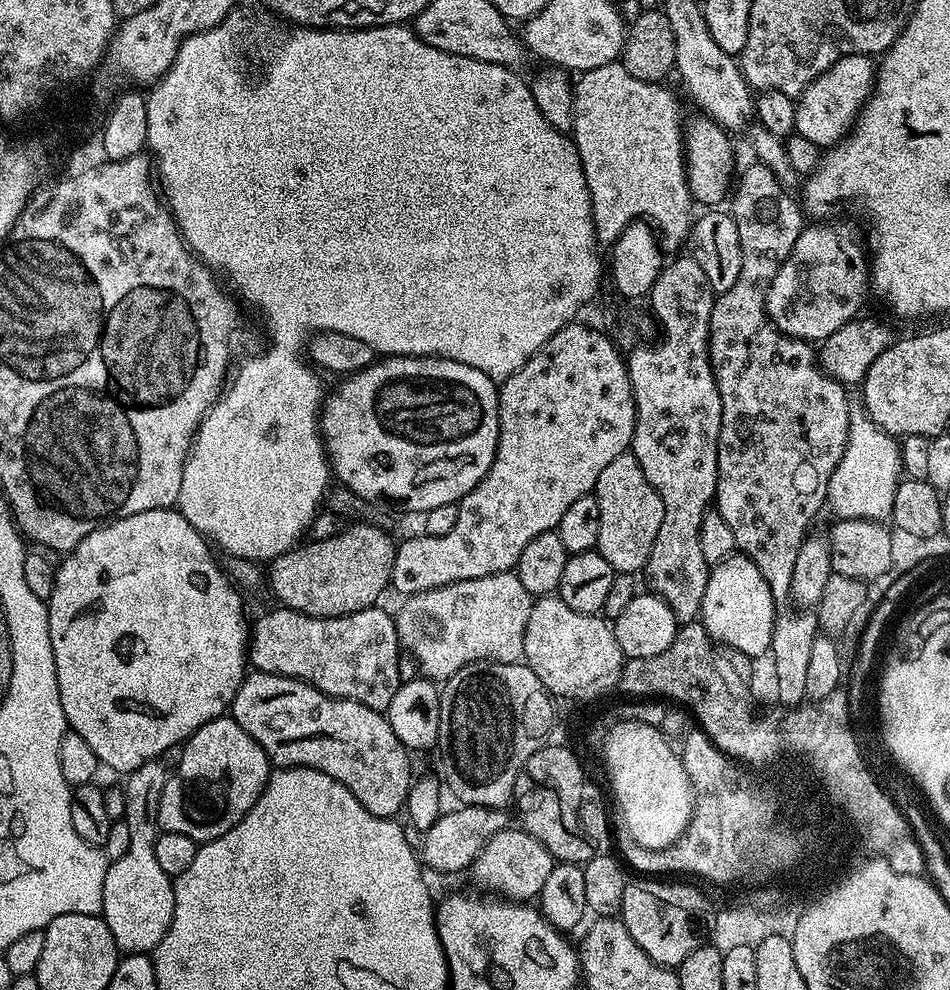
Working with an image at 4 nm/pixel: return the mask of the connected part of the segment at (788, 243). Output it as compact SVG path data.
M752 162L744 173L739 173L730 196L730 214L734 218L734 226L738 226L742 270L738 270L734 286L713 299L708 331L708 357L718 394L722 398L714 508L722 514L722 518L726 518L730 531L734 533L737 549L758 566L759 573L766 578L766 586L770 586L770 594L776 604L770 649L772 676L776 679L776 696L788 710L805 703L808 664L818 635L817 613L797 610L790 603L794 561L798 559L798 550L805 536L809 535L808 523L819 514L820 507L825 507L828 483L848 441L850 411L848 396L844 393L847 392L845 385L825 374L818 363L817 349L809 341L794 340L779 332L766 310L770 282L774 282L774 274L778 274L782 262L786 262L790 250L794 250L798 234L806 227L801 205L791 196L789 189L774 178L774 170L762 163Z

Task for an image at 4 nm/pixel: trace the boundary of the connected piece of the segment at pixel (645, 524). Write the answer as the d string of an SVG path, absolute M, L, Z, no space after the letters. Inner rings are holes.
M631 451L618 454L602 474L598 474L598 482L594 489L598 502L598 542L595 551L600 553L606 562L617 573L639 573L647 569L650 550L654 550L654 538L658 538L658 529L662 527L664 507L662 498L654 486L642 474L642 466Z

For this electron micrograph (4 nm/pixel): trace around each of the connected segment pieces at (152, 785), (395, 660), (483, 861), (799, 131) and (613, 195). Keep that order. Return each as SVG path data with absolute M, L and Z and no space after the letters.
M159 759L146 762L142 766L135 768L133 772L127 773L126 782L123 781L122 787L126 798L126 810L122 821L129 828L130 844L126 854L122 858L111 861L106 870L106 878L102 882L102 913L106 926L110 926L110 934L114 934L114 942L121 953L124 954L148 954L162 942L170 922L174 918L174 890L172 889L173 877L158 866L158 858L154 858L152 843L158 835L158 806L162 802L162 790L166 786L170 775L169 769L160 765Z
M283 606L273 607L273 612L260 616L250 628L250 647L247 659L258 672L273 672L275 676L289 676L313 684L317 690L334 696L337 700L353 700L362 706L370 706L375 712L385 713L402 683L400 656L402 649L396 633L393 613L383 612L380 606L358 610L338 618L314 618L304 616Z
M509 826L490 838L475 858L470 872L484 889L512 902L528 902L539 897L547 875L556 861L536 838L522 828Z
M850 54L839 56L814 82L805 86L796 100L796 130L795 135L814 142L816 147L827 150L834 144L840 143L855 124L864 102L872 95L876 83L877 65L872 56Z
M613 62L606 66L598 66L594 70L583 73L575 81L573 94L573 128L571 137L576 145L580 161L582 162L582 170L586 178L586 186L590 194L590 206L592 207L592 221L594 222L594 230L596 231L597 241L601 245L610 246L618 237L626 230L626 226L630 226L636 220L651 222L655 231L658 233L661 249L668 254L676 254L681 251L680 248L685 247L686 241L689 239L694 223L694 201L690 186L687 182L687 166L685 164L685 125L680 122L680 104L676 101L676 96L670 89L664 88L663 83L657 82L651 84L645 80L634 78L634 74L630 74L624 68L623 63Z

